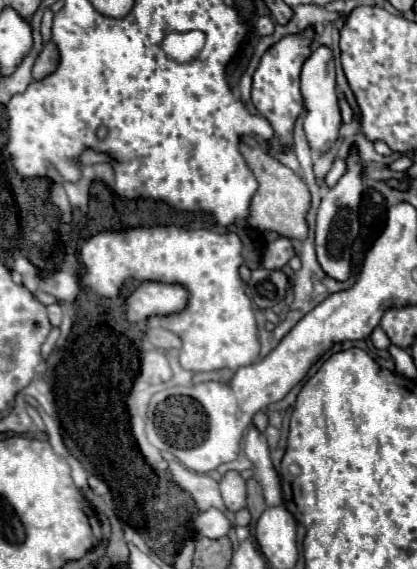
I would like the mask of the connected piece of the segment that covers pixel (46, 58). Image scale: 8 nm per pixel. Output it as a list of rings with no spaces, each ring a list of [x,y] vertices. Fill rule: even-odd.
[[[48,41],[48,43],[44,45],[44,49],[40,51],[40,55],[36,57],[36,61],[34,61],[32,77],[34,77],[36,81],[38,81],[38,79],[44,79],[48,73],[52,73],[52,71],[58,67],[58,59],[60,59],[58,47],[56,47],[52,41]]]

